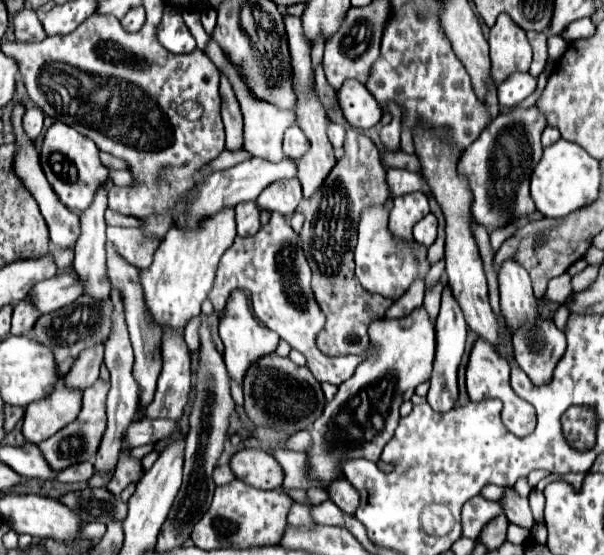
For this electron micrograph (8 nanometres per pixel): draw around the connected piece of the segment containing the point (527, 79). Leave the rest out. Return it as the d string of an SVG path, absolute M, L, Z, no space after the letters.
M515 72L501 86L497 86L499 104L503 108L511 108L511 106L523 102L527 96L531 96L535 92L535 88L537 88L537 80L531 74Z

